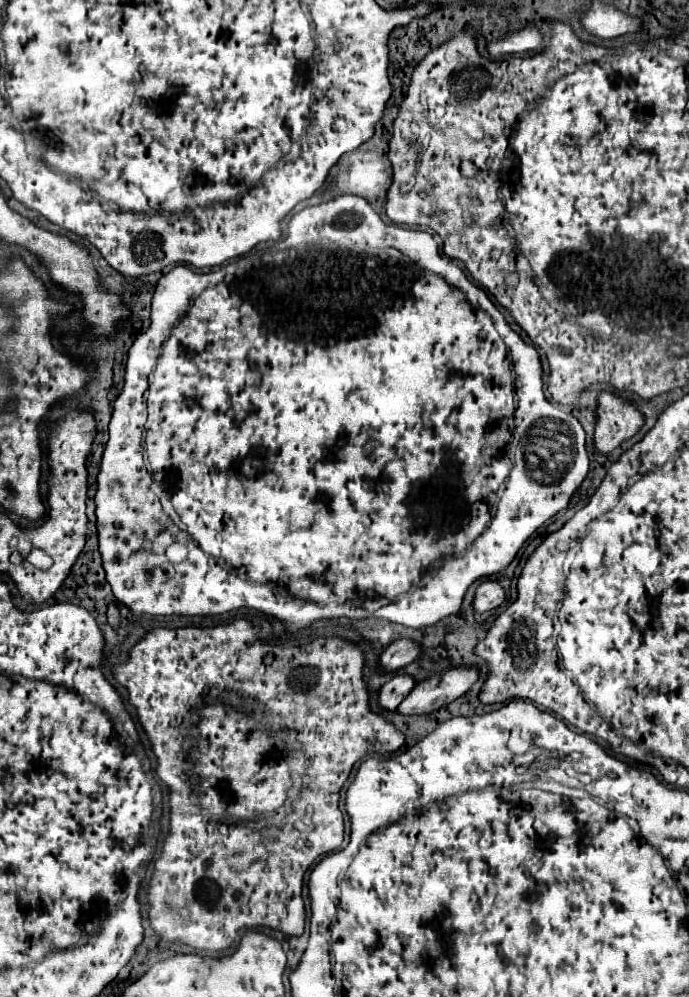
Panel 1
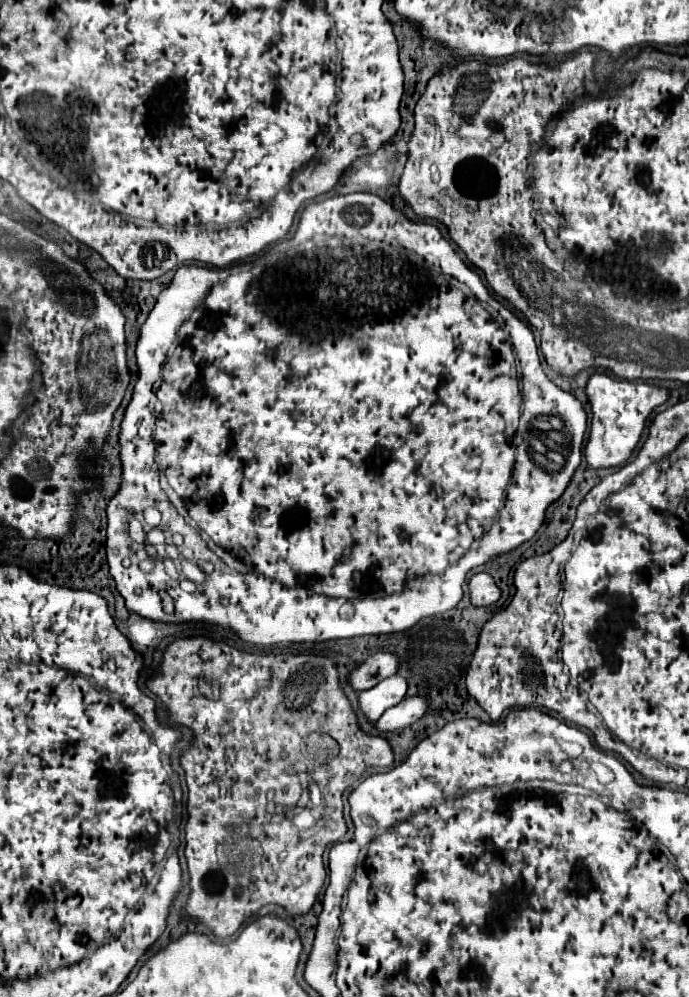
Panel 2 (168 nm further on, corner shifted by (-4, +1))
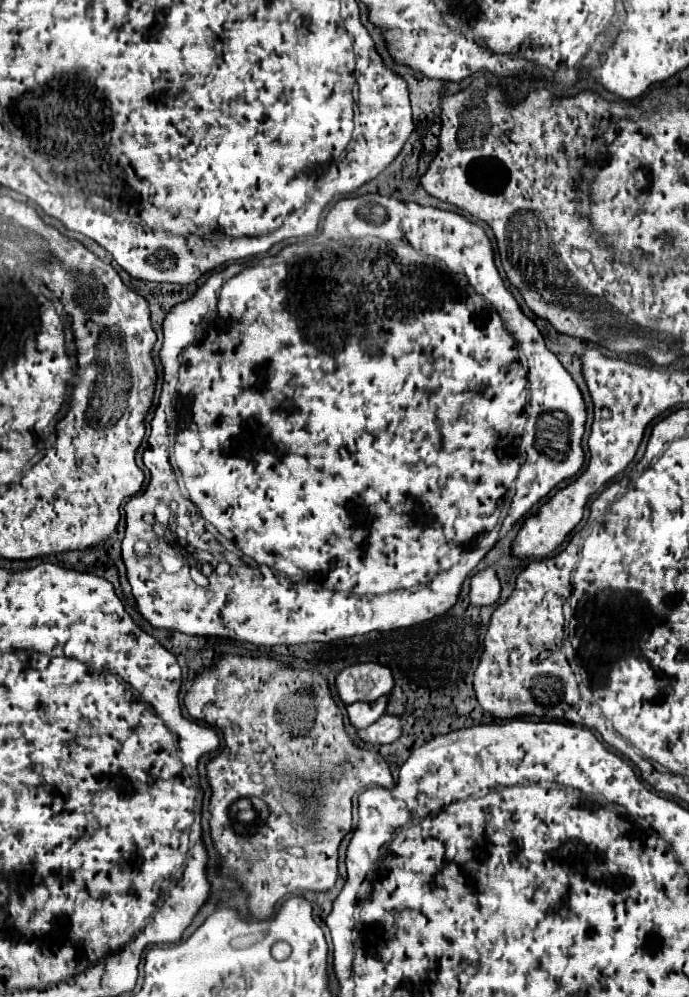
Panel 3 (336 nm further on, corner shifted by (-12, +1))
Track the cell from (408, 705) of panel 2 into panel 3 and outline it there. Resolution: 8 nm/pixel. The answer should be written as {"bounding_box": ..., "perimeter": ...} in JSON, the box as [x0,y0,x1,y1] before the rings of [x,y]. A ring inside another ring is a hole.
{"bounding_box":[358,715,402,743],"perimeter":[[[382,715],[376,723],[372,723],[370,727],[366,729],[360,729],[358,731],[358,737],[362,741],[368,741],[368,743],[392,743],[400,737],[402,733],[402,727],[400,727],[400,719],[398,717],[392,717],[392,715]]]}

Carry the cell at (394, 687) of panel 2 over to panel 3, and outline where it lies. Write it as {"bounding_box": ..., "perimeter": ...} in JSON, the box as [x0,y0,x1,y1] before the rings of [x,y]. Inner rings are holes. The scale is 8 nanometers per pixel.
{"bounding_box":[346,695,388,729],"perimeter":[[[382,695],[372,703],[368,703],[368,701],[352,703],[346,707],[348,719],[356,729],[364,729],[364,727],[372,725],[374,721],[378,721],[378,717],[386,711],[386,705],[388,705],[388,695]]]}

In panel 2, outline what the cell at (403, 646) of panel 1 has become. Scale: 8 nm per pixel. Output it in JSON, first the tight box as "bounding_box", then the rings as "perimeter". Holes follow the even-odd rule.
{"bounding_box":[350,653,398,691],"perimeter":[[[374,653],[360,667],[350,673],[350,683],[356,691],[370,689],[378,685],[382,679],[394,675],[398,671],[398,657],[392,653]]]}

